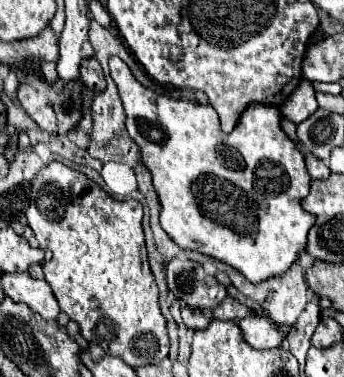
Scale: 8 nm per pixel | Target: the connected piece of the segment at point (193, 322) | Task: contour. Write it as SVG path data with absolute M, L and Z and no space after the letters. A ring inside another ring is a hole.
M182 308L182 320L188 328L192 330L202 330L210 324L212 316L206 314L206 312L198 312L198 310L192 310L192 308Z

